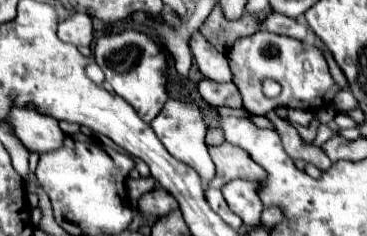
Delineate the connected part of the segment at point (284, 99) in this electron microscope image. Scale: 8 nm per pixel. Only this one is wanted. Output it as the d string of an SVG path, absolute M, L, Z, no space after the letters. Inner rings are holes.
M257 31L249 37L235 41L235 45L227 53L227 59L233 71L233 81L243 95L243 105L255 115L265 115L277 105L315 111L323 105L333 103L335 95L341 91L341 87L329 73L329 65L325 61L323 51L299 39L273 35L269 31ZM265 77L273 77L283 87L275 103L265 103L265 95L261 91L261 83Z

